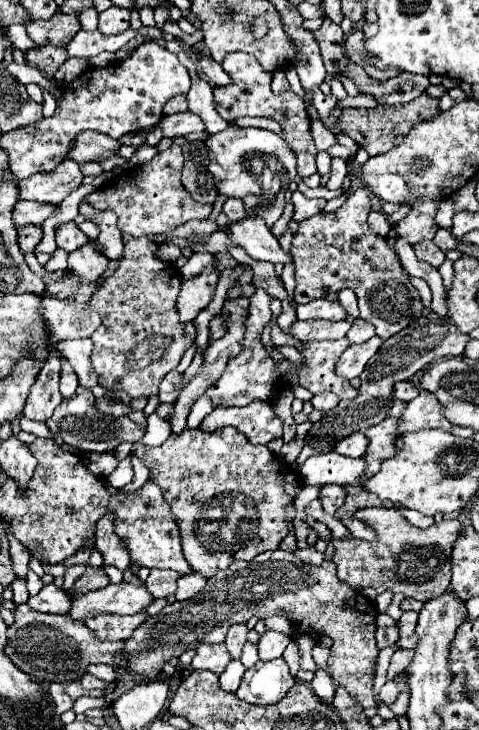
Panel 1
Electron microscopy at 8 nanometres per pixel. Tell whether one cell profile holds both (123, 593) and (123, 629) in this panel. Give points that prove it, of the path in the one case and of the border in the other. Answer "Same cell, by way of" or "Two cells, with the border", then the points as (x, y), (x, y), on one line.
Two cells, with the border (84, 621), (88, 620), (88, 618), (96, 617), (101, 613), (134, 615), (143, 611)

